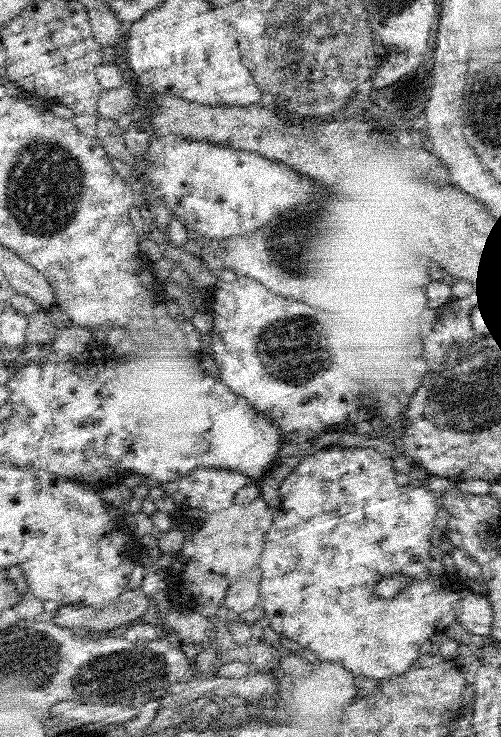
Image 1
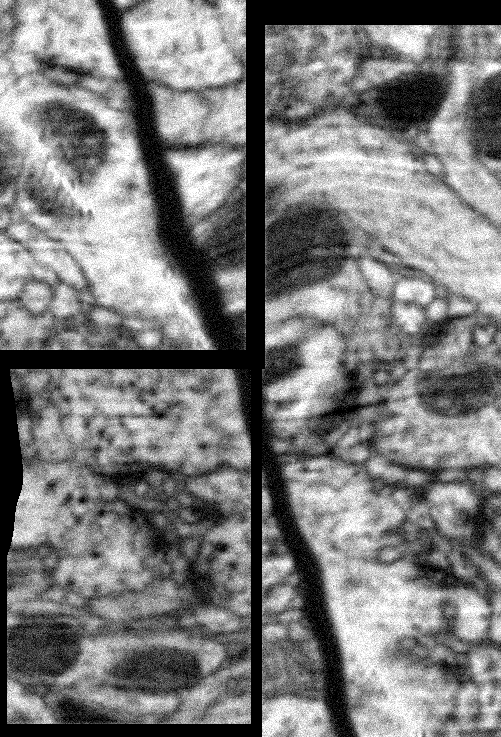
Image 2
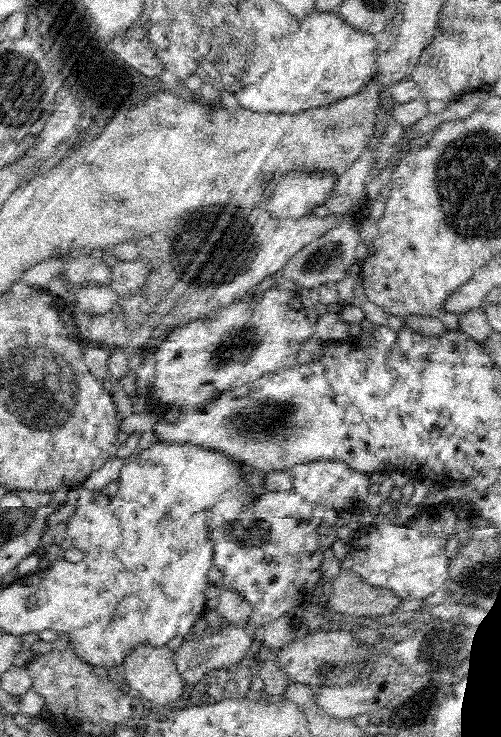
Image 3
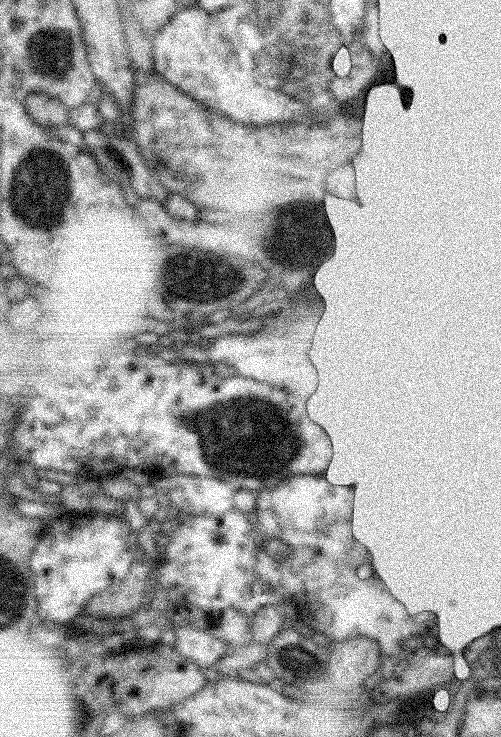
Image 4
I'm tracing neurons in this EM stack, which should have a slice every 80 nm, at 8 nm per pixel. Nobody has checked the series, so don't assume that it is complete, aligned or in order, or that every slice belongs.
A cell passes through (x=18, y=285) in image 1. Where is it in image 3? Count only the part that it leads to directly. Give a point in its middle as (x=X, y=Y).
(x=494, y=274)

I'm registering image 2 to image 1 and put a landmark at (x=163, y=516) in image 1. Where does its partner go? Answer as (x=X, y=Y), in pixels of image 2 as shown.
(x=184, y=508)

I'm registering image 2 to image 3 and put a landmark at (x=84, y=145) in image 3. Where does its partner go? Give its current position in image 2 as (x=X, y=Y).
(x=431, y=169)

